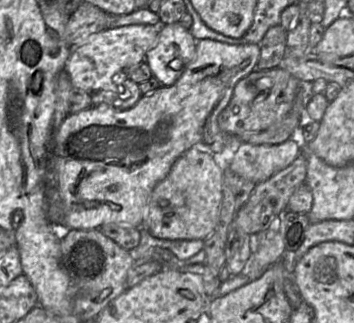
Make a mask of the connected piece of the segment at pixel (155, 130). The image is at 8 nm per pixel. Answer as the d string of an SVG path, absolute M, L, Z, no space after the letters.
M212 39L198 40L194 60L187 66L183 74L173 85L162 85L152 93L142 96L138 102L129 109L117 110L109 105L101 104L91 106L74 114L69 114L54 132L49 156L50 170L53 172L54 183L57 184L57 190L64 207L64 225L66 228L91 230L99 229L108 223L142 228L143 218L151 192L158 183L166 178L173 164L183 153L196 144L208 147L213 153L220 153L230 141L231 137L237 137L229 135L219 128L218 116L229 104L236 83L256 69L259 56L260 46L258 44L231 45Z

